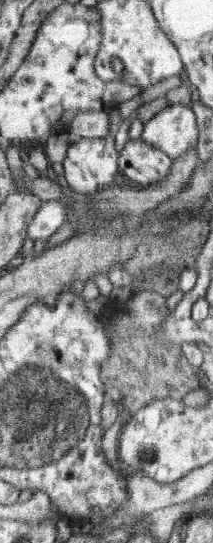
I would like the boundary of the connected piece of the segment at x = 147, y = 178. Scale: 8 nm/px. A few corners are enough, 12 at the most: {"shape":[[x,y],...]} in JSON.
{"shape":[[145,140],[120,152],[120,170],[139,184],[169,176],[173,160]]}

